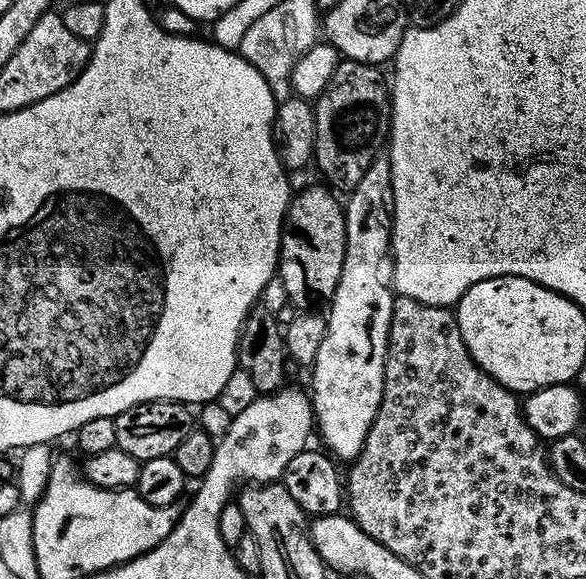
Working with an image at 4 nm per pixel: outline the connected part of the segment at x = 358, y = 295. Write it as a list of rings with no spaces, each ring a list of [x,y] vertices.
[[[382,151],[370,163],[366,175],[358,179],[355,189],[347,194],[344,205],[346,223],[346,255],[342,259],[342,279],[334,291],[326,312],[326,331],[322,343],[318,343],[318,355],[312,360],[312,389],[310,400],[314,425],[324,436],[327,452],[344,463],[355,461],[362,451],[366,435],[380,410],[384,394],[384,364],[388,358],[388,332],[392,322],[394,289],[386,280],[392,276],[392,218],[394,195],[392,194],[392,159]]]

